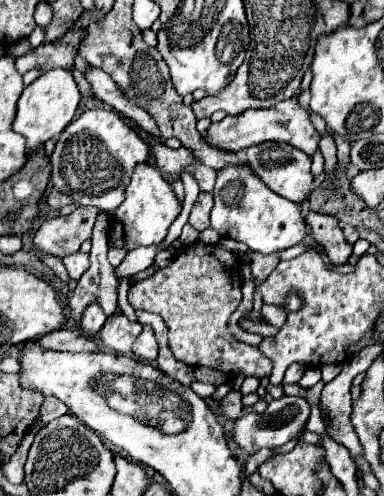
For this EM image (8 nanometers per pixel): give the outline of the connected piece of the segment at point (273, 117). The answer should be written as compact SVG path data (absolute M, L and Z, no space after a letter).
M297 96L291 100L283 100L267 110L245 110L239 116L227 116L221 122L211 124L211 128L205 134L205 140L209 144L215 144L217 148L227 150L227 152L243 152L255 144L273 140L273 142L287 142L287 144L299 148L301 152L305 152L307 156L313 156L317 152L319 138L321 136L313 128L307 110L299 106Z

